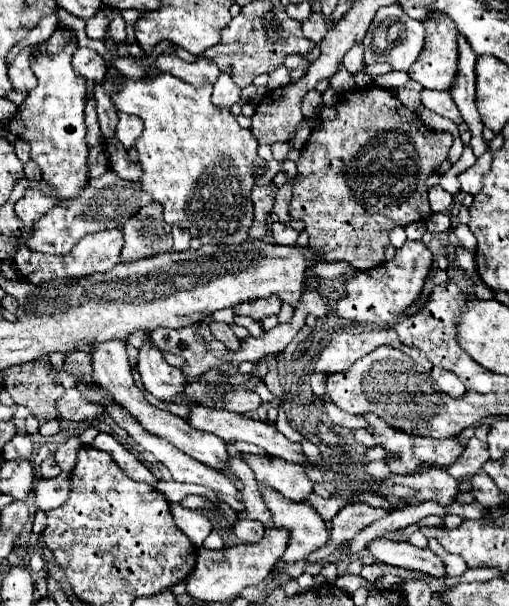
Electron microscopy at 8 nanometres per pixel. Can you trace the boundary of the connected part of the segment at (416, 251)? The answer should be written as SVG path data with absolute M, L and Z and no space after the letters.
M404 242L404 246L396 250L394 260L384 262L382 266L376 266L372 270L356 272L352 282L346 282L346 296L338 300L336 314L352 322L368 322L380 326L396 324L396 320L404 314L404 308L408 308L420 296L430 272L430 264L432 252L424 246L424 242Z

